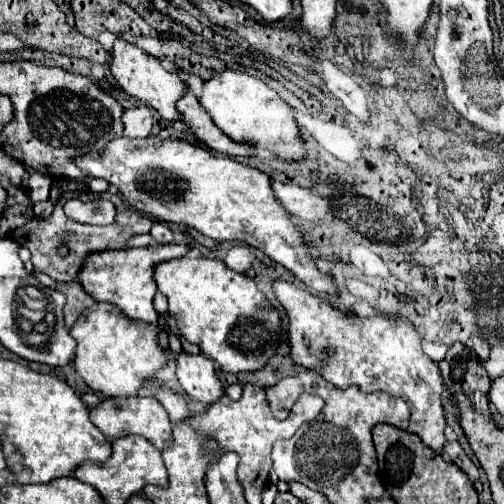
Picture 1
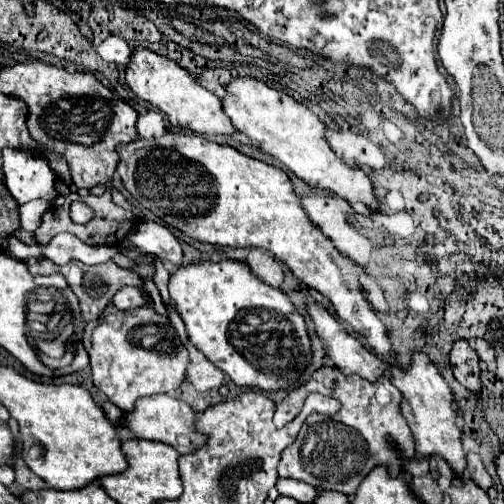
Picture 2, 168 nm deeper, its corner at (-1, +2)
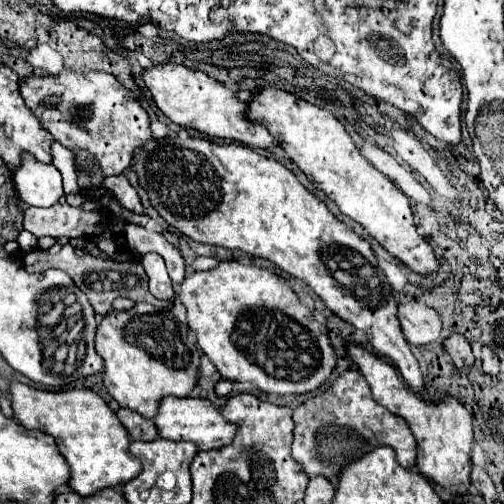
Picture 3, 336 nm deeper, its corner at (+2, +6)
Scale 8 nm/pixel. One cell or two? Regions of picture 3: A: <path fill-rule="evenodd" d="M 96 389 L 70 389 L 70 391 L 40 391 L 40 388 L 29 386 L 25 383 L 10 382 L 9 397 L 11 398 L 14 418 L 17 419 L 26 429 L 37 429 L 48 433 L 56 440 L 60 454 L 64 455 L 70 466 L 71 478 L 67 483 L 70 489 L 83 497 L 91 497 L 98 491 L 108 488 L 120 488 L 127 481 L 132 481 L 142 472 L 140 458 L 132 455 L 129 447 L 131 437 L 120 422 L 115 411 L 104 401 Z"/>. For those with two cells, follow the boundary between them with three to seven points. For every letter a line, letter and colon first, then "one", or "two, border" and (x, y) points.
A: one

